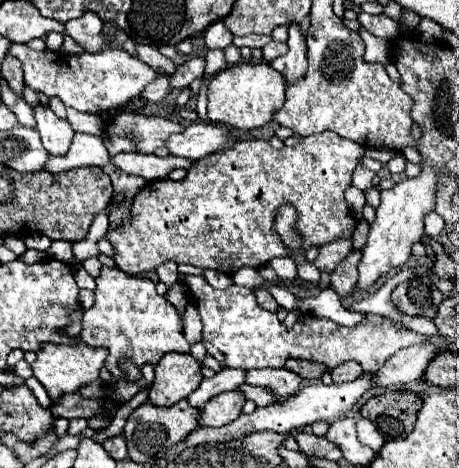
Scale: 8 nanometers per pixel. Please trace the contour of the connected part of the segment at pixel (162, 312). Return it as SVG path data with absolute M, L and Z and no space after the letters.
M102 266L102 274L96 278L96 284L96 304L90 310L84 310L84 330L80 338L90 348L108 348L110 354L106 358L106 370L114 378L126 378L120 368L120 362L126 358L142 368L144 364L156 366L168 352L188 354L190 344L182 334L180 316L164 296L158 296L152 280L128 276L118 268Z

